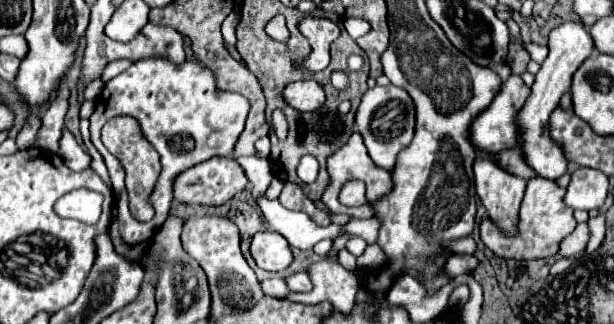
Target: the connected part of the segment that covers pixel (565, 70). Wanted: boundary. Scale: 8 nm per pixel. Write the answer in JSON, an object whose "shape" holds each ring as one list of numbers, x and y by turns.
{"shape":[[563,22,549,34,549,56,541,64,541,70,535,74,535,84,531,86,531,96,525,102,523,110,519,112,517,124,521,128,521,150,525,152,527,162,533,166,533,170,549,180,557,180,567,172,567,158,563,152,563,146,551,138,549,132,549,116,559,106,559,100,563,94,571,90,571,78,577,72,577,68,591,56,593,52,593,40,591,34,583,28,581,22]]}

